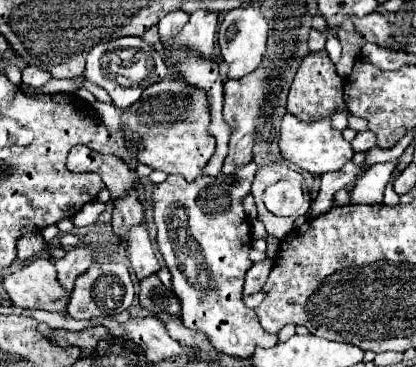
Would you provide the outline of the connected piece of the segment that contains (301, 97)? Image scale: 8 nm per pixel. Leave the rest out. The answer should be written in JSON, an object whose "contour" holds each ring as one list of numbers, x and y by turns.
{"contour":[[326,51,310,53,304,57,304,61,292,81,286,109,288,109,288,113,296,115,302,121,312,121,316,117,330,117,334,111,346,109,344,99,342,99,342,85,344,85,344,81,342,81,342,77,338,77,328,53]]}

